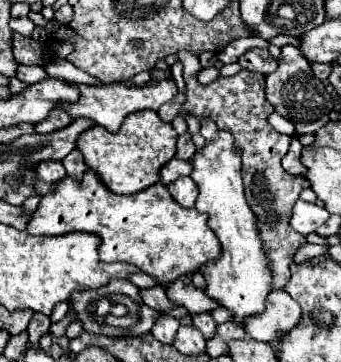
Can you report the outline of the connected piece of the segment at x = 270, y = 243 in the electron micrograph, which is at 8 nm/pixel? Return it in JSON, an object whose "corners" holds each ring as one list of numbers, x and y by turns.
{"corners":[[188,51,178,53,184,65,184,79,186,79,186,103,182,105,180,113,190,113,198,119,210,117,218,125,218,129,230,131,236,139,236,147,242,151,242,179,244,179,244,193,250,209,258,219,258,229,262,237,262,249,270,259,272,271,272,285,270,289,282,289,284,283,290,279,290,265,292,257,300,245,306,241,292,241,290,235,294,233,290,227,292,207,302,189,310,187,302,175,290,175,282,169,282,157,288,153,290,135,276,133,268,123,268,115,274,111,264,95,264,75,252,73,242,69,232,77,220,77,210,85,200,85,196,81,196,73,202,69,198,59]]}

